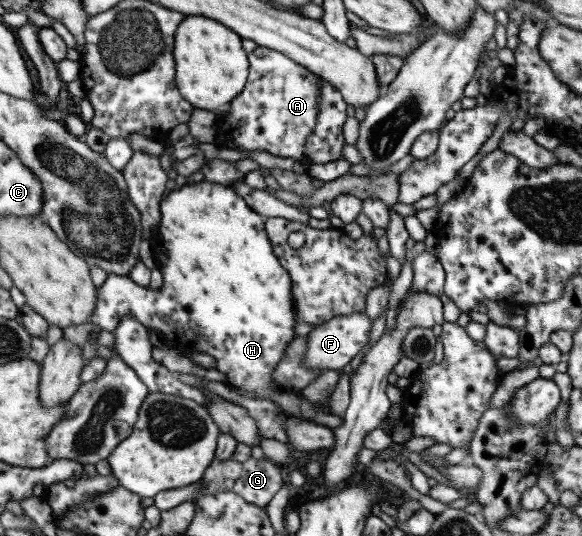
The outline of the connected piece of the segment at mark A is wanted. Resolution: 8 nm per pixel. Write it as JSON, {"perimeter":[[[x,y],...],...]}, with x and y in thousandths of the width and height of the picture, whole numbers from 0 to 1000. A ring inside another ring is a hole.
{"perimeter":[[[442,86],[426,99],[428,140],[418,170],[397,187],[397,207],[375,224],[375,250],[369,269],[381,276],[409,284],[454,282],[481,295],[500,295],[521,300],[526,285],[526,265],[546,226],[550,207],[548,162],[552,147],[543,136],[507,118],[490,101]]]}

